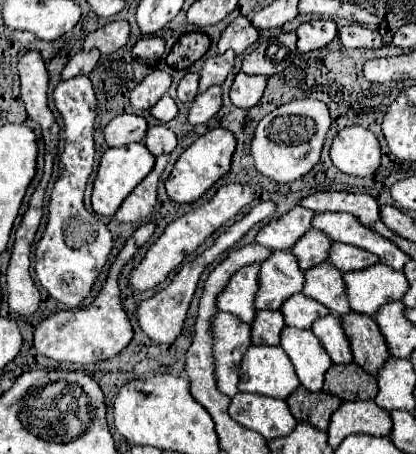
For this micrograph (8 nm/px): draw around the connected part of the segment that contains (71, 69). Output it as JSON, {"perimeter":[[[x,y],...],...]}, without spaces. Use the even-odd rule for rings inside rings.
{"perimeter":[[[93,48],[93,50],[89,50],[89,52],[79,52],[79,54],[75,54],[75,56],[65,64],[65,68],[63,68],[63,72],[61,72],[61,78],[63,78],[63,80],[69,80],[71,76],[89,74],[89,72],[95,68],[97,60],[99,60],[99,50],[97,50],[97,48]]]}

